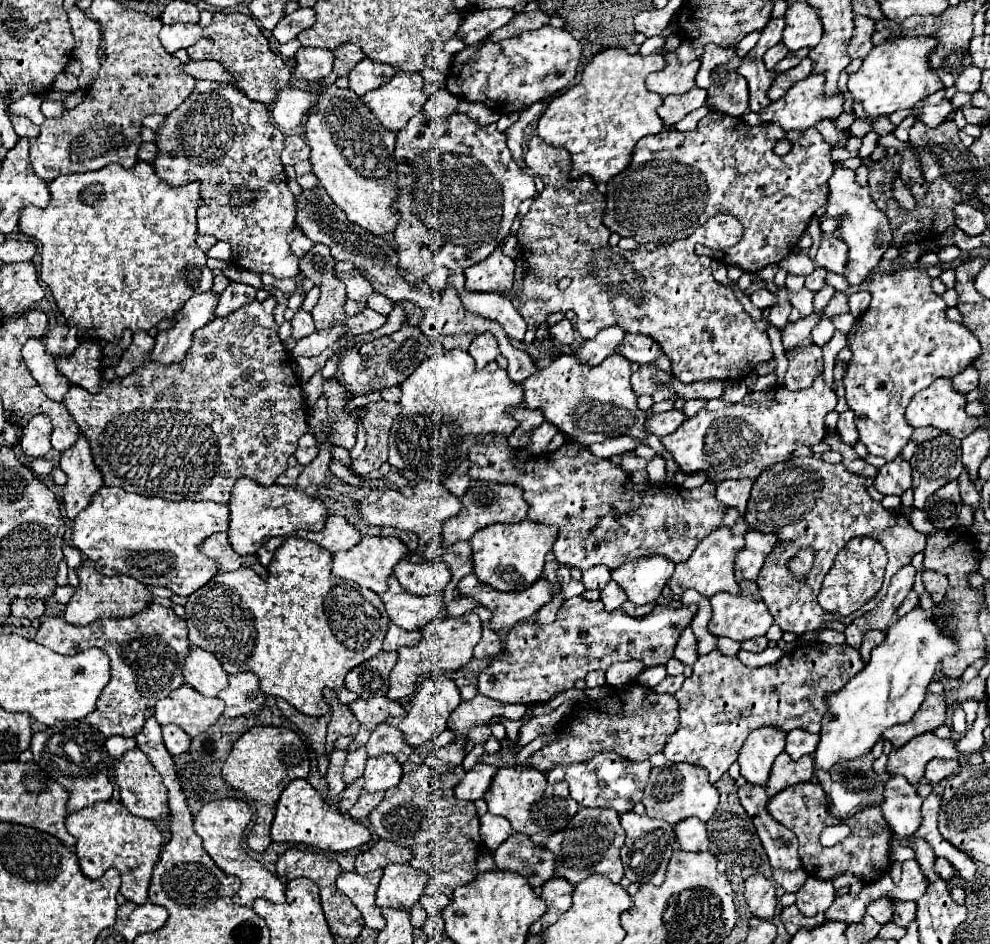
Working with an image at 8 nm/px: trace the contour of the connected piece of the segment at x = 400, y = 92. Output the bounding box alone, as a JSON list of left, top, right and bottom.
[363,71,429,131]

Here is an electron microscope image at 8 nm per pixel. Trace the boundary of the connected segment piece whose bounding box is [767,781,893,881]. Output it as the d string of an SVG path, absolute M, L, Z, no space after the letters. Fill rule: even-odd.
M807 781L801 785L795 785L791 789L785 789L781 793L777 793L775 797L769 799L767 803L769 815L785 825L791 827L793 833L799 839L799 859L803 869L811 875L811 877L819 877L819 879L833 879L835 875L841 875L845 871L855 873L861 881L875 881L877 877L881 877L885 873L885 867L889 863L889 849L891 849L891 829L887 825L887 821L881 815L879 807L867 807L863 811L857 811L853 817L839 821L837 817L833 817L827 809L827 797L825 791L819 783ZM845 823L849 825L851 833L847 839L843 839L841 843L837 843L835 847L821 847L819 843L819 835L825 827L829 825L839 825Z

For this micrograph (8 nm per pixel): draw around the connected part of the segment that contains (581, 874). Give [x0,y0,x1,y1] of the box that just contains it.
[547,809,625,885]

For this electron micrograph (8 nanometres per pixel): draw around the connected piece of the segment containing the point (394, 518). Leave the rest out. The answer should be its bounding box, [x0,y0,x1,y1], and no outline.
[359,479,461,551]

